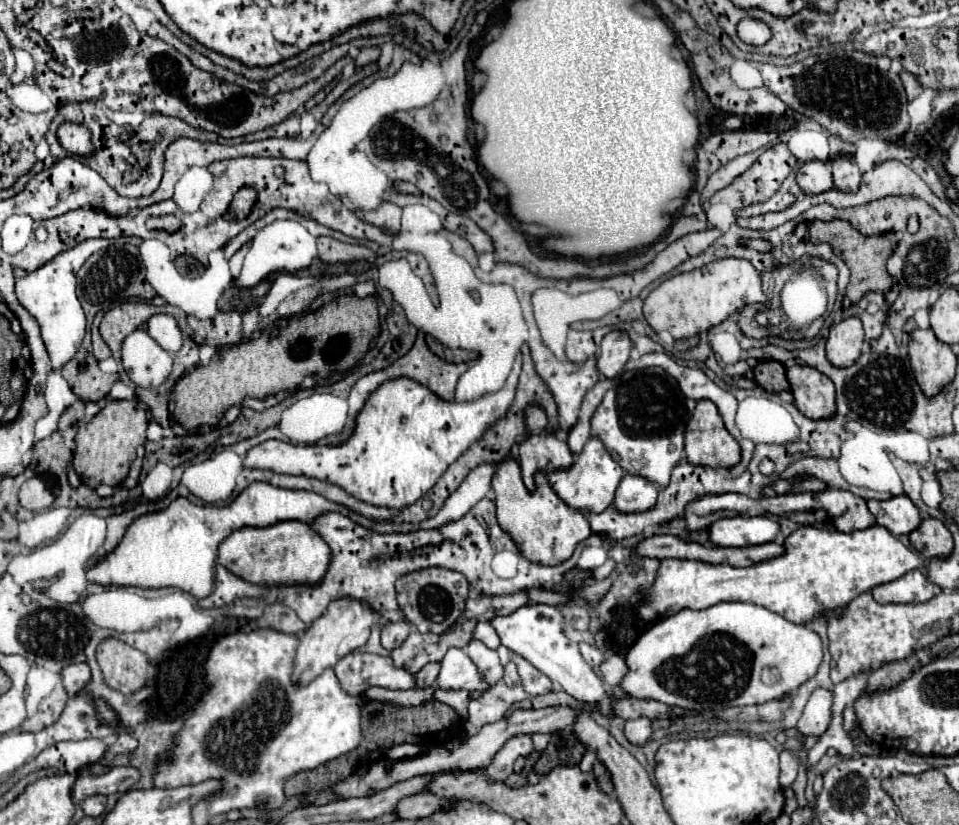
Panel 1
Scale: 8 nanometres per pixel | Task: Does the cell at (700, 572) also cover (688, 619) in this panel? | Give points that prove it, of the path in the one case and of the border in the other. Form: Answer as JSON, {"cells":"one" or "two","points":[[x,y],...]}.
{"cells":"two","points":[[654,623],[678,613],[681,609],[707,609],[711,605],[722,602],[755,603],[755,605],[762,605],[773,611]]}

